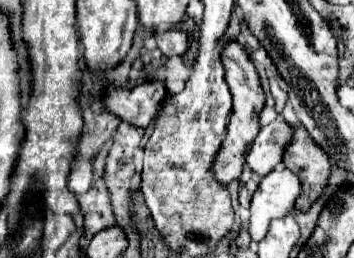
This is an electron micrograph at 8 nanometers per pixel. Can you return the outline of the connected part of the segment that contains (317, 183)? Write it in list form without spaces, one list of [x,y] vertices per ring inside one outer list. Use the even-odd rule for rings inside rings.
[[[294,126],[292,142],[284,152],[284,164],[302,180],[302,196],[298,198],[296,210],[308,212],[310,206],[322,196],[328,178],[330,178],[330,162],[328,156],[312,144],[310,134],[304,128]]]

